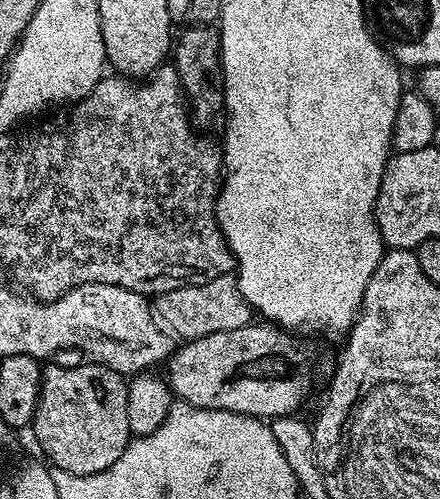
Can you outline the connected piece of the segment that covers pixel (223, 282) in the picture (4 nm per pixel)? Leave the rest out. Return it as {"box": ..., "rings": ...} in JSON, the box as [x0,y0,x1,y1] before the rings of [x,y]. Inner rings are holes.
{"box":[156,274,251,341],"rings":[[[232,274],[221,275],[198,287],[167,291],[156,300],[156,303],[156,310],[158,307],[162,317],[169,322],[168,330],[174,336],[182,335],[182,340],[185,341],[220,331],[234,331],[240,327],[250,326],[251,323],[249,302],[241,295],[241,290],[237,287],[237,280]]]}

